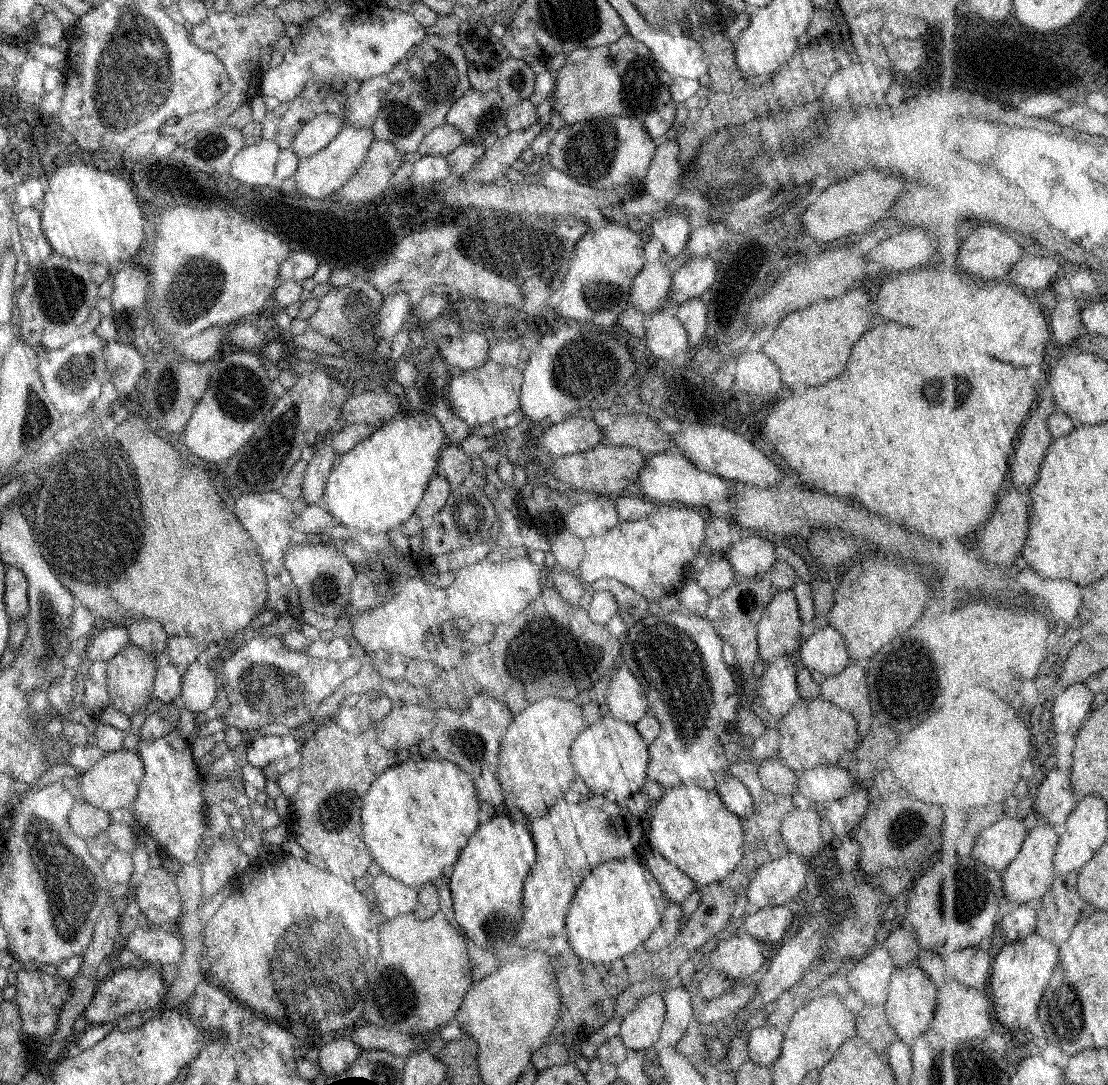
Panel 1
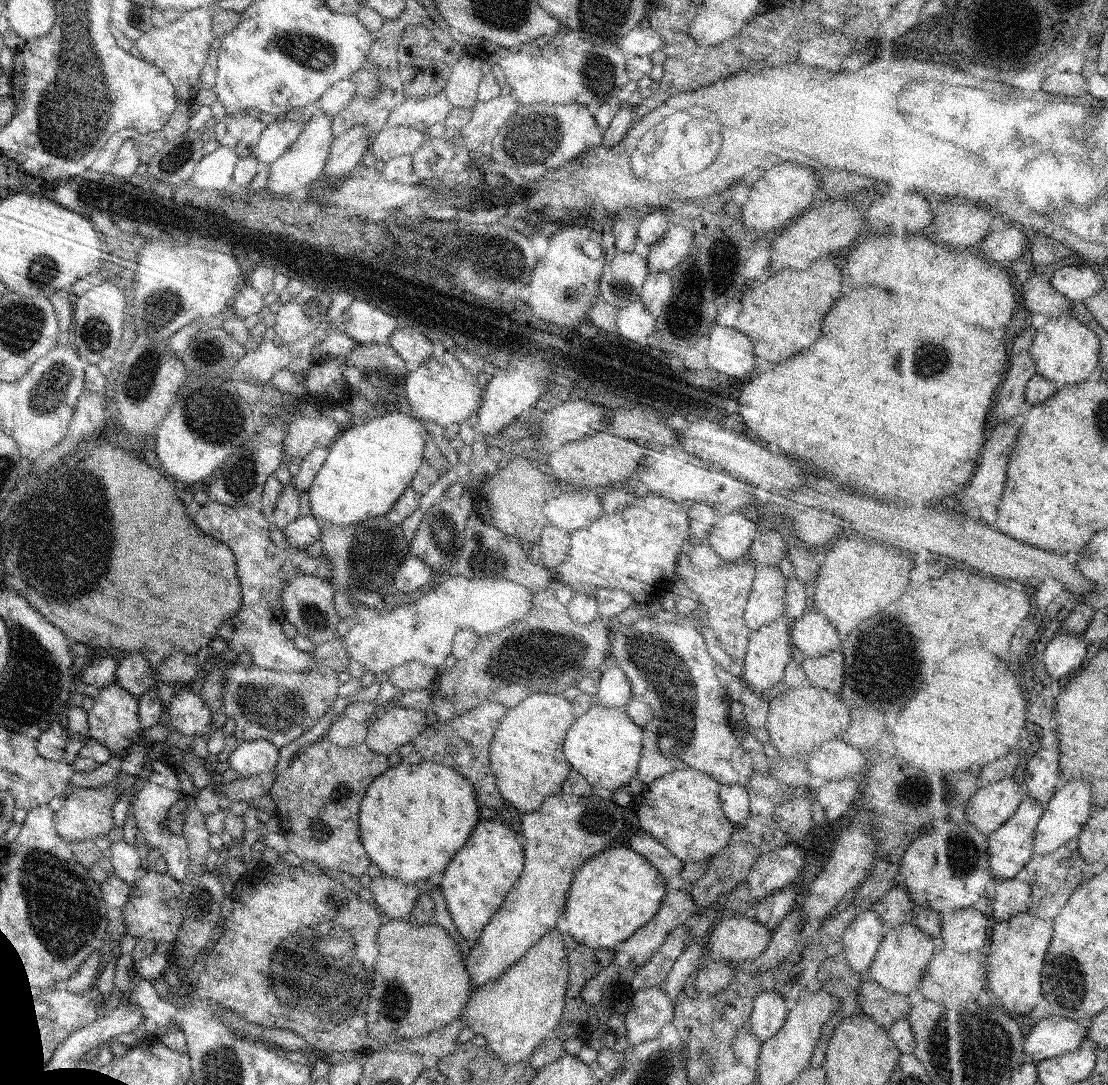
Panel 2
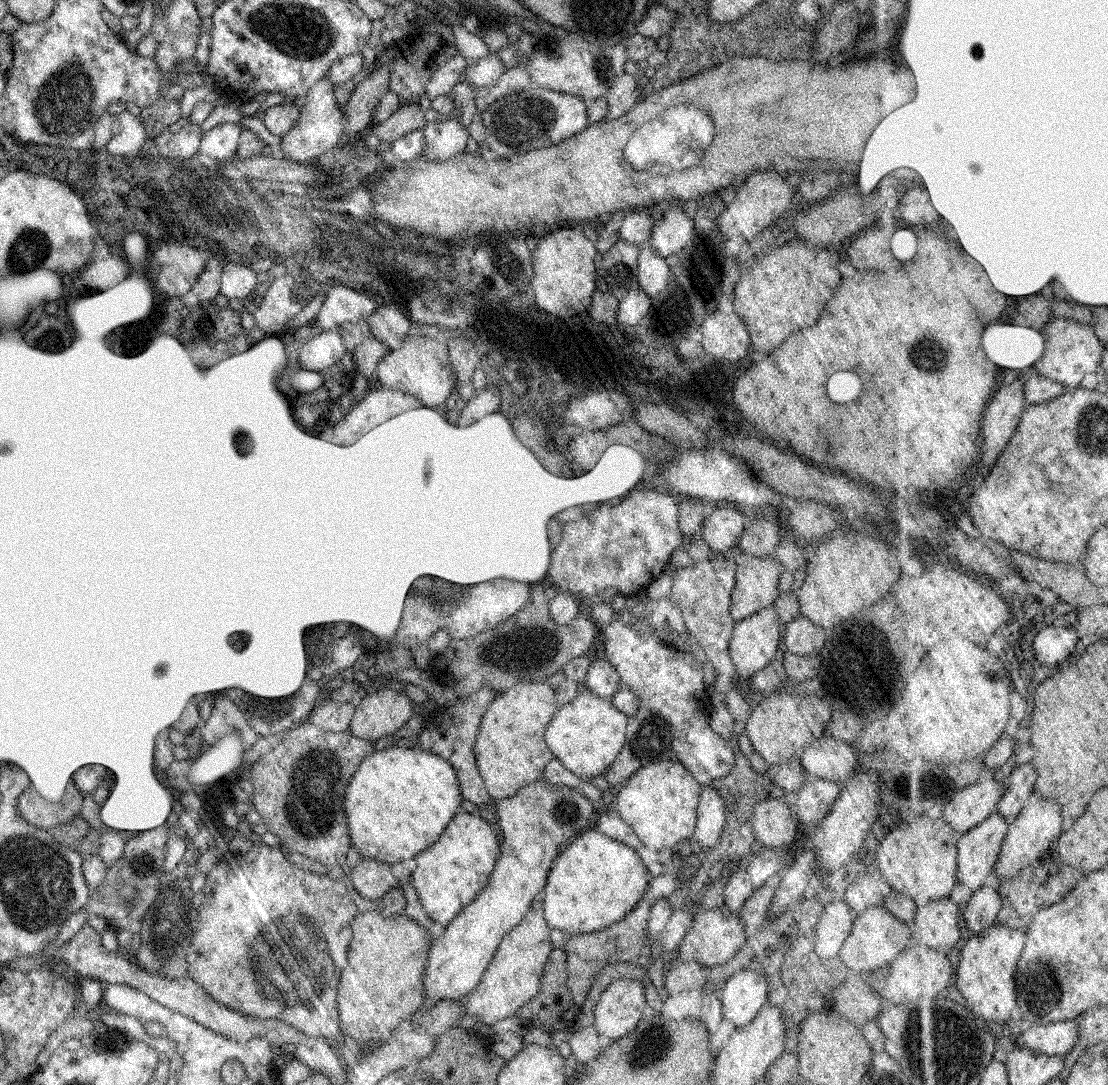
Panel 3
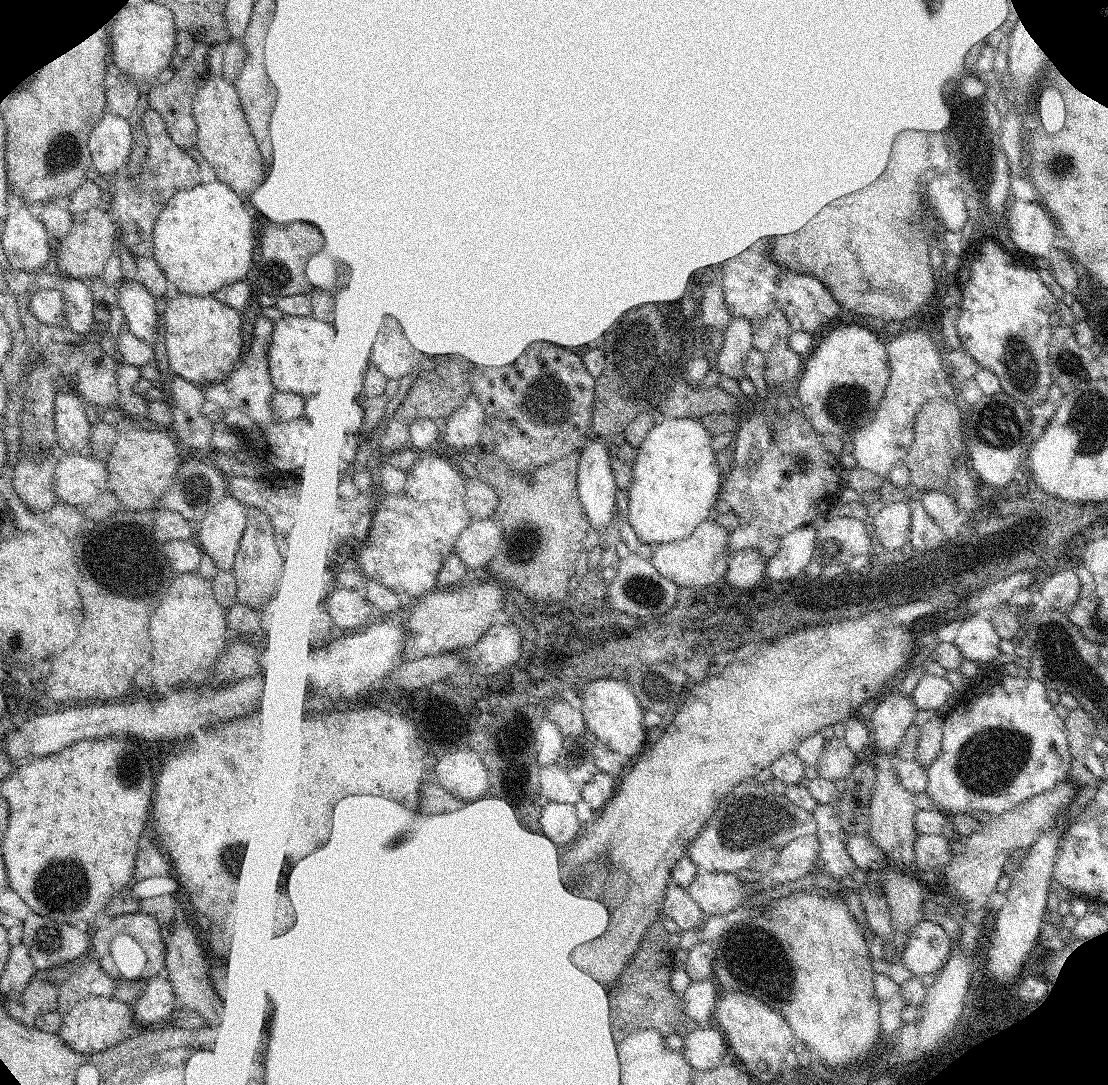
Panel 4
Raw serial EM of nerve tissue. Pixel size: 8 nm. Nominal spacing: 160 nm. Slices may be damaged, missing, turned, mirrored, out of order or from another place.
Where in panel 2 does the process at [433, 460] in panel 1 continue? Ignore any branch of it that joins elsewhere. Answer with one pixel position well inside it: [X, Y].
[371, 464]

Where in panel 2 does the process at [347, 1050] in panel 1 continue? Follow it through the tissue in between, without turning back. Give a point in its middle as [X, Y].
[343, 1079]

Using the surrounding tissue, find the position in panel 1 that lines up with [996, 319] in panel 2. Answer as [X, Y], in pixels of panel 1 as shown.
[1038, 356]

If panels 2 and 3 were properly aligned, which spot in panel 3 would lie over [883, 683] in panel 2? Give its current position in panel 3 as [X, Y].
[862, 679]

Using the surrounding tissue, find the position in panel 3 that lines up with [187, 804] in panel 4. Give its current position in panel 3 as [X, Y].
[950, 437]

